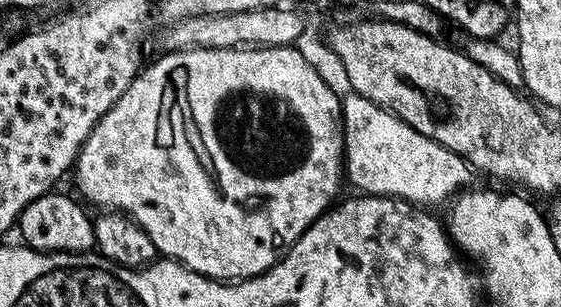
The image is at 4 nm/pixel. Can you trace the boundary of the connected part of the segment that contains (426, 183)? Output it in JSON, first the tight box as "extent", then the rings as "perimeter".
{"extent":[341,92,471,207],"perimeter":[[[355,92],[348,96],[341,103],[341,124],[345,130],[343,169],[347,181],[357,188],[354,190],[370,197],[392,197],[417,207],[433,207],[429,205],[448,202],[468,186],[465,184],[471,167],[459,155],[419,135],[419,131],[371,103],[371,99]]]}

